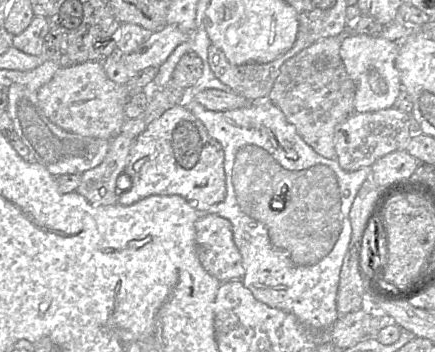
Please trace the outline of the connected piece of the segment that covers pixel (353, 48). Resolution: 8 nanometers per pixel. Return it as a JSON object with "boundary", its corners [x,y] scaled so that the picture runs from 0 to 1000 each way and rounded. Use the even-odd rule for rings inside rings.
{"boundary":[[[786,99],[782,162],[800,213],[818,241],[816,318],[862,318],[908,301],[910,281],[924,253],[920,207],[908,190],[920,131],[922,119],[890,114],[876,99]]]}

